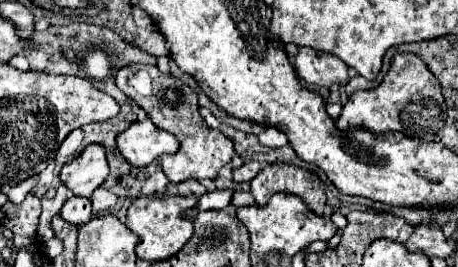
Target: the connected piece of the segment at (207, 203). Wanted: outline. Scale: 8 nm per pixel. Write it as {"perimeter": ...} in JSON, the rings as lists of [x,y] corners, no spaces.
{"perimeter":[[[215,190],[215,192],[207,192],[205,196],[199,198],[199,206],[195,210],[191,210],[191,218],[197,216],[203,210],[219,210],[231,204],[233,198],[233,190]]]}

